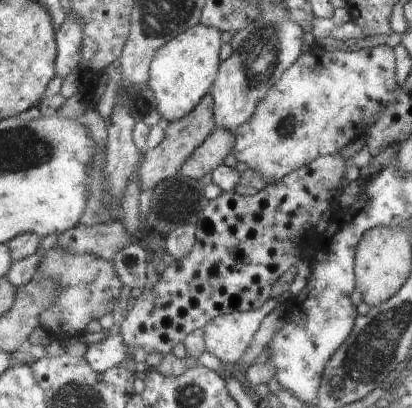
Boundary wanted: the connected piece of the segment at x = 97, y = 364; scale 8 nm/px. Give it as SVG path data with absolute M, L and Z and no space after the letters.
M120 333L117 336L109 335L101 342L87 347L88 351L84 358L97 374L118 367L131 352Z

